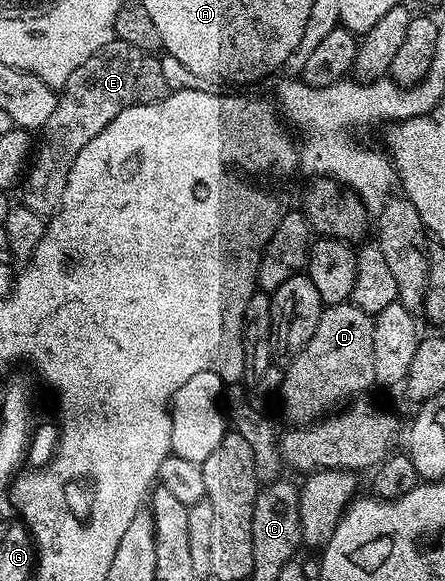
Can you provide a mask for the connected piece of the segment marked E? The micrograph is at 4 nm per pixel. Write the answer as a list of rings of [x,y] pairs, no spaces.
[[[114,38],[96,51],[87,62],[76,67],[76,70],[72,71],[72,75],[68,75],[68,79],[60,86],[56,111],[52,111],[48,123],[44,123],[37,134],[36,148],[33,150],[28,172],[20,181],[21,204],[27,205],[32,211],[43,215],[53,215],[57,211],[58,204],[64,199],[68,171],[72,171],[72,163],[76,163],[76,155],[80,155],[81,149],[86,144],[92,143],[92,139],[96,139],[96,135],[100,135],[100,131],[104,131],[104,127],[108,127],[108,123],[112,123],[112,119],[116,119],[116,115],[120,115],[120,111],[124,111],[130,105],[139,104],[135,94],[135,82],[138,79],[137,73],[143,59],[143,50]]]

